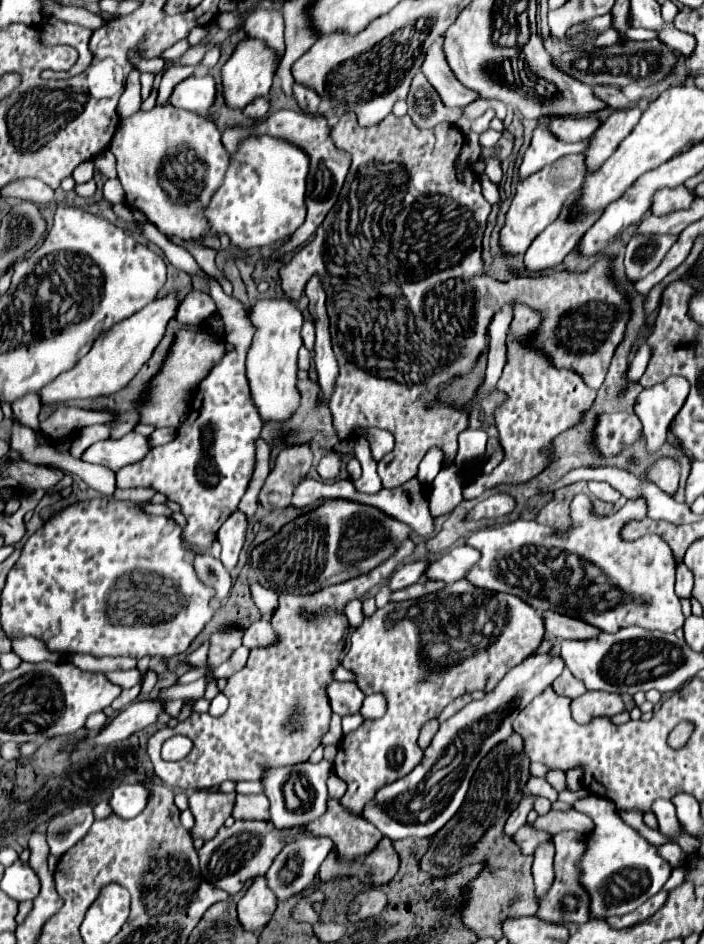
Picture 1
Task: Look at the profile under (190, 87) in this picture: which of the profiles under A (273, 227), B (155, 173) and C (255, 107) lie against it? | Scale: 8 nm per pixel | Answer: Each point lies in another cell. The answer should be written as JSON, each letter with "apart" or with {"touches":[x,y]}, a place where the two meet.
{"A":"apart","B":{"touches":[186,109]},"C":"apart"}

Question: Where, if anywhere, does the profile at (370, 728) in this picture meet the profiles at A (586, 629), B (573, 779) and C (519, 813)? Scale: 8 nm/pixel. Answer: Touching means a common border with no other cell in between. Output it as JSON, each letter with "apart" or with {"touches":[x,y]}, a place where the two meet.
{"A":{"touches":[543,622]},"B":"apart","C":"apart"}

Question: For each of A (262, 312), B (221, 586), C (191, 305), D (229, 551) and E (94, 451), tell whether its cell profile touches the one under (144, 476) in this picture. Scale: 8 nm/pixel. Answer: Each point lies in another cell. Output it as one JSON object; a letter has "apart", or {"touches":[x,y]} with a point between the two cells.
{"A":{"touches":[245,368]},"B":{"touches":[201,555]},"C":{"touches":[214,301]},"D":{"touches":[224,522]},"E":{"touches":[134,463]}}

